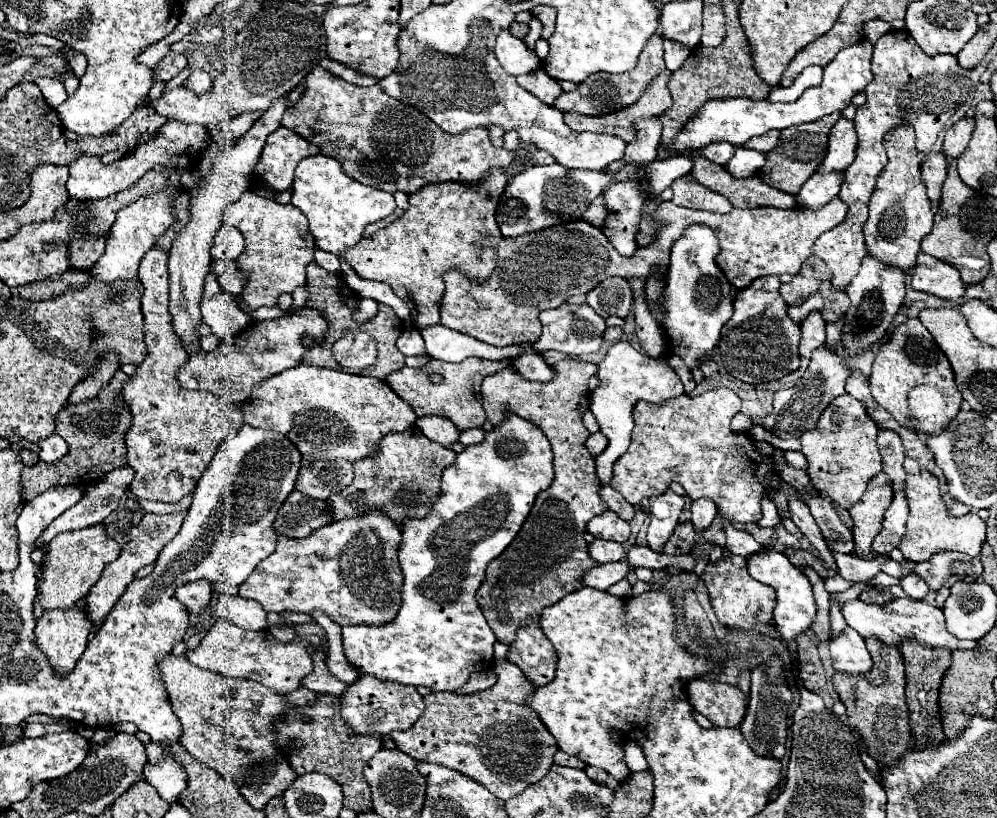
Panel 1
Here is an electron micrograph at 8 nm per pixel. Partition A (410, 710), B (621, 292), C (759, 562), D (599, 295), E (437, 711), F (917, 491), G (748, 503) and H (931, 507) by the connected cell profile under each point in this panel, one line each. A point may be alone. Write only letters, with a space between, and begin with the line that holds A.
A
B D
C
E
F H
G

